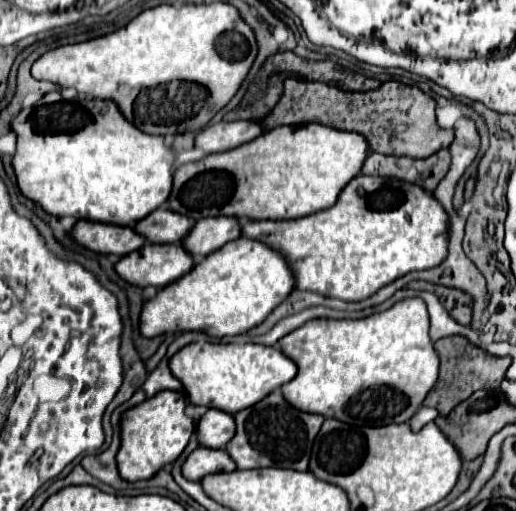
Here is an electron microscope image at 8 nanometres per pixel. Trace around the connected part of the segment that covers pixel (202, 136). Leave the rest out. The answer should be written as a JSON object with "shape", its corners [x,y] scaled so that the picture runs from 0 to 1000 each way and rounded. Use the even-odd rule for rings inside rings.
{"shape":[[[430,237],[395,249],[376,268],[376,288],[391,292],[395,299],[430,299],[496,272],[504,260],[508,252],[496,237],[453,237],[453,241]]]}

